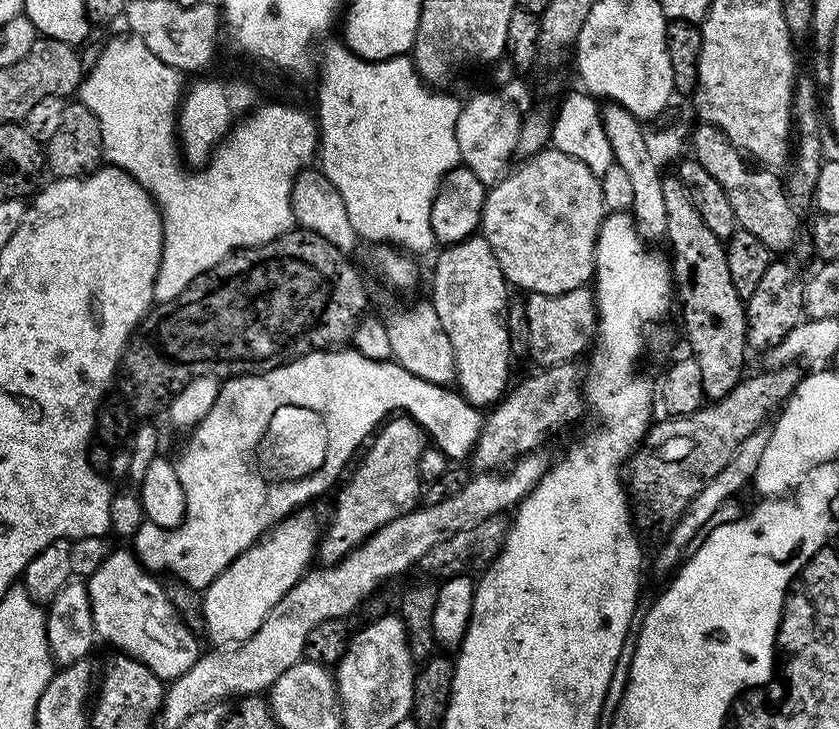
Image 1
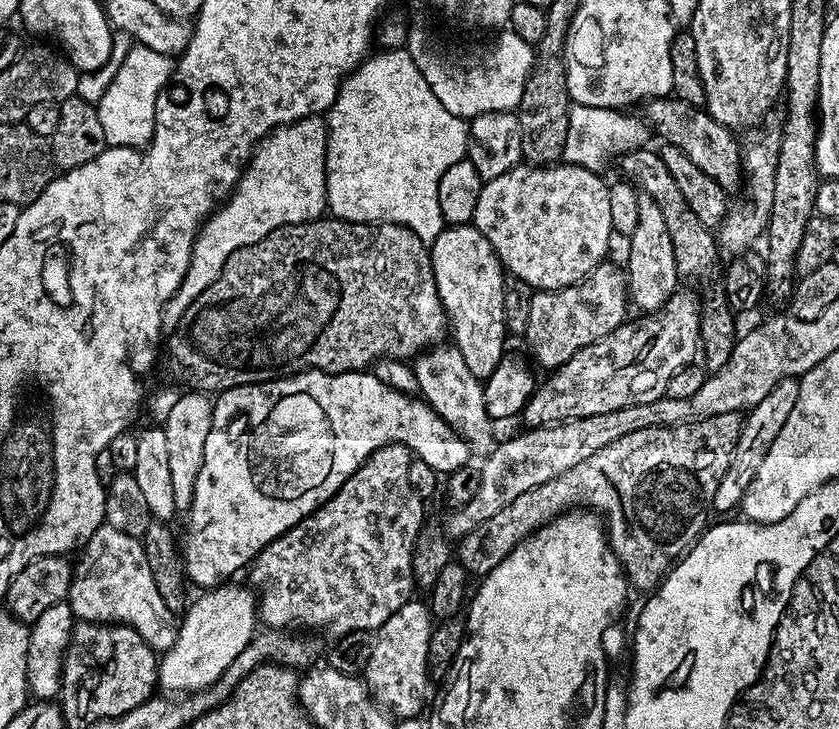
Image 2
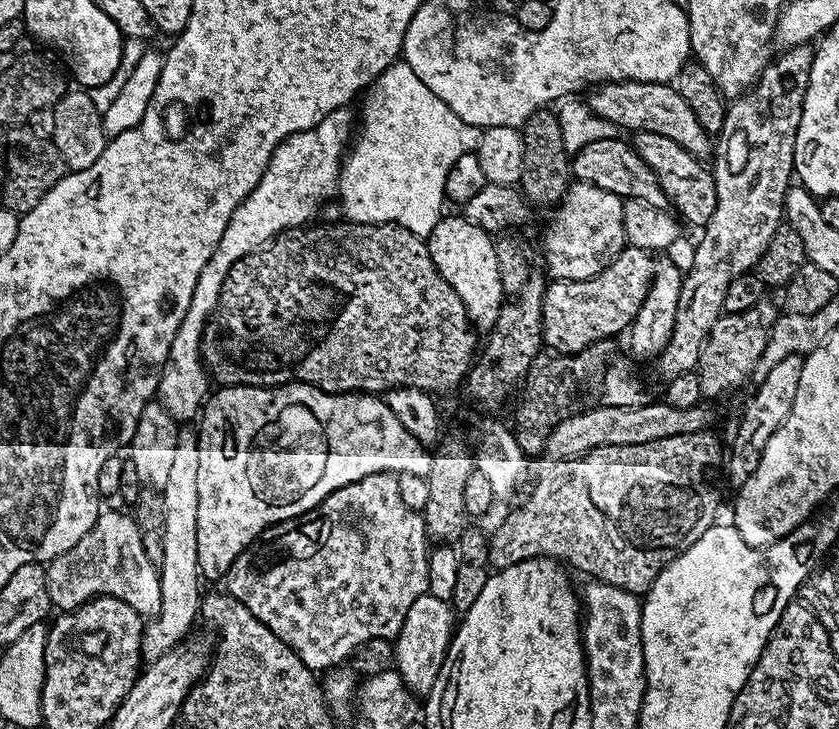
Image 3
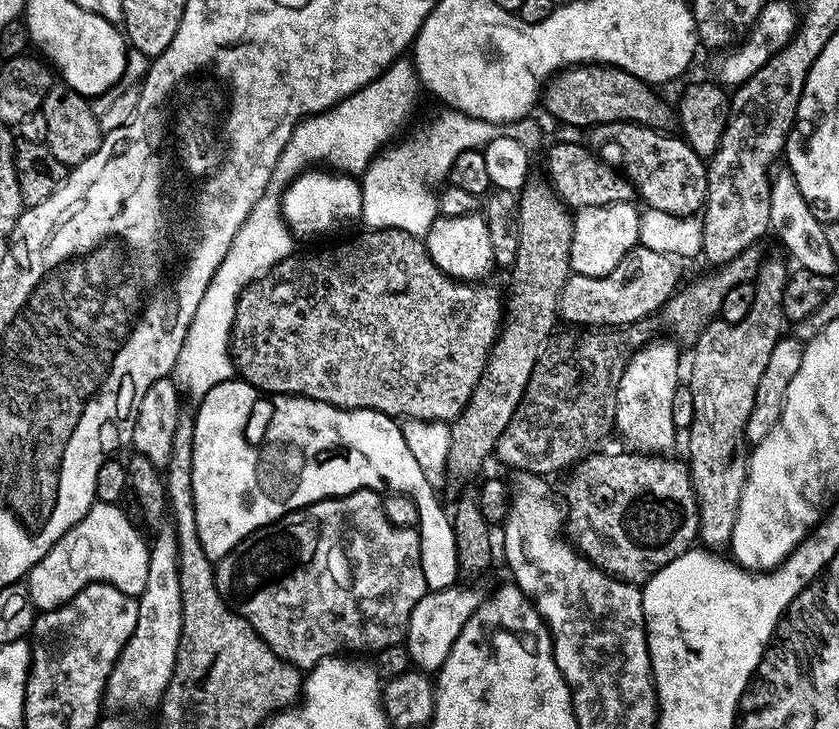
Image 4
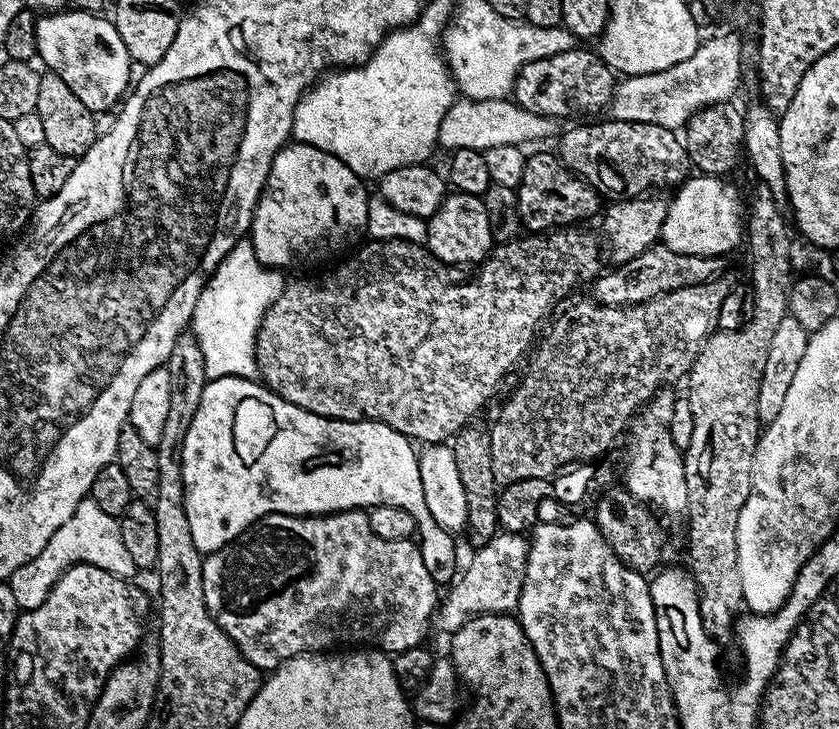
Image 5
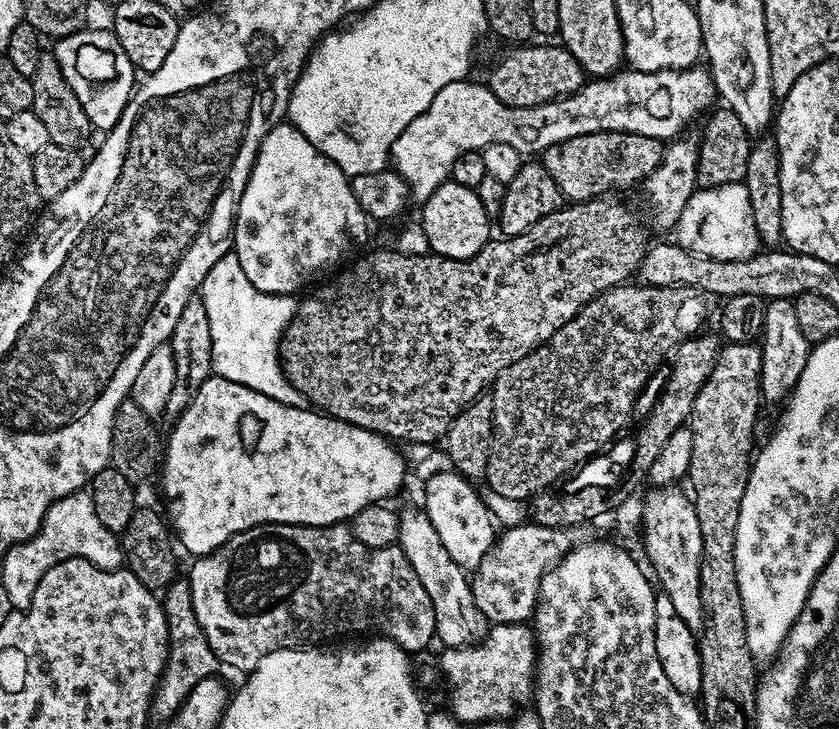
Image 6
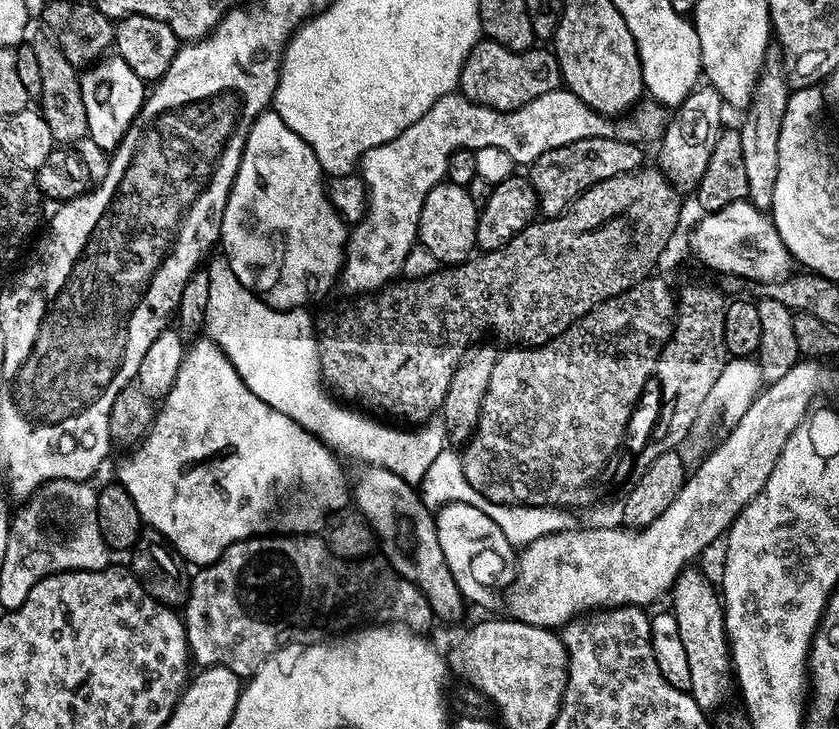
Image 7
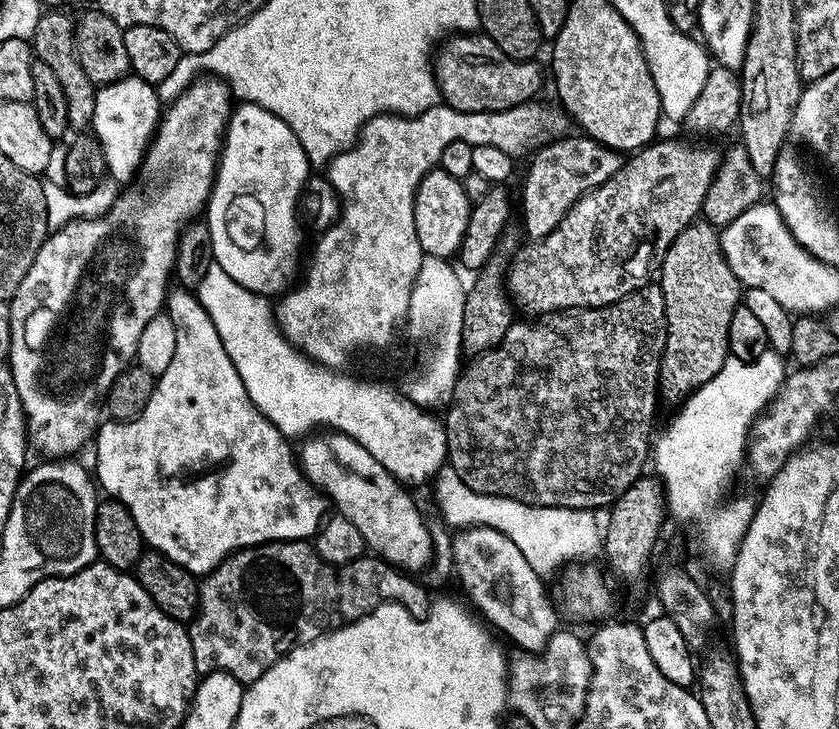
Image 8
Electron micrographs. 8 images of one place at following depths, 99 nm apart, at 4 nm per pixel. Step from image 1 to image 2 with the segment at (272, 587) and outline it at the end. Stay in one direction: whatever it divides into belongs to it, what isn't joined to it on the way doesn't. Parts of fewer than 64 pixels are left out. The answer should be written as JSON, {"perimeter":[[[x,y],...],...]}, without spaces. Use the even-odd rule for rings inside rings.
{"perimeter":[[[236,582],[201,591],[200,597],[197,600],[195,597],[185,607],[174,646],[170,646],[170,650],[158,660],[158,688],[161,693],[191,694],[212,687],[234,658],[238,658],[238,654],[252,643],[258,625],[258,597],[251,587],[239,588],[232,583]]]}

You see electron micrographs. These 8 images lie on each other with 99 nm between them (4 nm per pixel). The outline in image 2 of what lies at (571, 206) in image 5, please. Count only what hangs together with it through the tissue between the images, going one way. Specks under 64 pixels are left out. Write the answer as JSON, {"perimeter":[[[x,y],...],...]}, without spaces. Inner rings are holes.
{"perimeter":[[[647,146],[621,155],[618,163],[620,163],[621,170],[629,176],[625,177],[641,193],[654,198],[654,202],[658,202],[658,210],[662,210],[666,230],[670,230],[670,243],[674,245],[676,269],[680,277],[689,276],[692,280],[700,280],[703,276],[710,275],[716,268],[717,237],[714,235],[713,229],[702,226],[701,220],[694,215],[694,210],[690,210],[685,196],[682,195],[682,190],[678,190],[678,182],[674,182],[670,170],[666,170],[666,162],[662,162],[659,151]]]}

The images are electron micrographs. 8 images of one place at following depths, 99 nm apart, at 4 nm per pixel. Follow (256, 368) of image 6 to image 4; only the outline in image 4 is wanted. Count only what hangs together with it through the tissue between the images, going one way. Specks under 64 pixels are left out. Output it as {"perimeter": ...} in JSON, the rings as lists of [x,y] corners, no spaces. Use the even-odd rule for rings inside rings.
{"perimeter":[[[264,202],[256,204],[238,234],[234,234],[226,258],[222,258],[214,278],[210,278],[210,286],[206,286],[206,294],[202,294],[202,302],[198,302],[198,310],[194,310],[182,350],[172,368],[175,383],[195,398],[203,398],[214,386],[237,375],[230,351],[236,304],[249,284],[269,275],[281,260],[293,255],[294,237],[288,231],[288,225],[280,218],[268,220],[266,205]]]}

